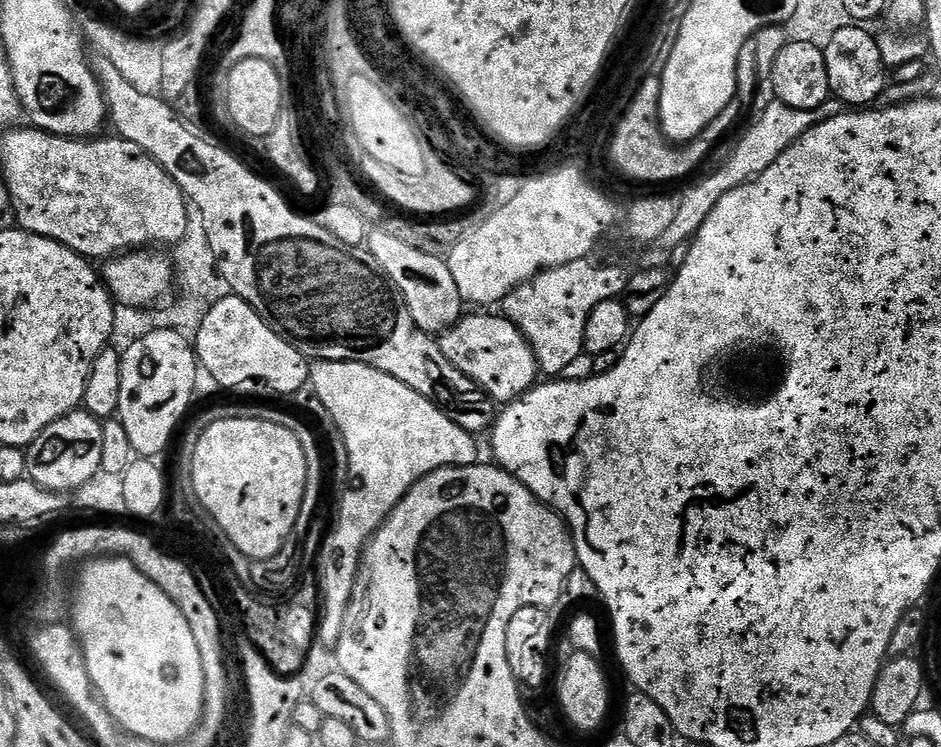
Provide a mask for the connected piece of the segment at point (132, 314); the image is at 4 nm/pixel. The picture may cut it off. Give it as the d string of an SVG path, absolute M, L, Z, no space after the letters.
M192 210L188 213L188 225L186 234L175 245L174 268L178 273L178 284L184 287L184 301L177 308L169 312L156 312L160 310L141 310L139 308L126 308L123 306L116 309L116 325L112 331L111 347L123 354L138 338L146 338L153 328L175 328L177 330L192 330L199 325L202 317L208 313L211 305L219 302L223 296L229 295L228 283L220 277L216 269L214 250L210 250L210 238L206 238L206 226L202 226L202 214Z

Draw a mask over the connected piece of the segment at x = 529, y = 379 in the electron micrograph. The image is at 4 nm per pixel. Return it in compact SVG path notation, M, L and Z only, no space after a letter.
M468 316L457 320L438 340L438 352L445 356L458 371L473 380L475 387L487 399L507 406L522 394L535 388L541 375L536 355L526 338L507 316Z

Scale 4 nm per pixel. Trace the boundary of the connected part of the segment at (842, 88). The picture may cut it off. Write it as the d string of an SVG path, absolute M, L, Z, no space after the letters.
M849 26L838 30L834 38L824 48L826 58L826 78L830 78L830 93L841 105L860 110L879 101L886 87L886 67L882 54L879 53L879 42L875 35L868 33L864 26Z

